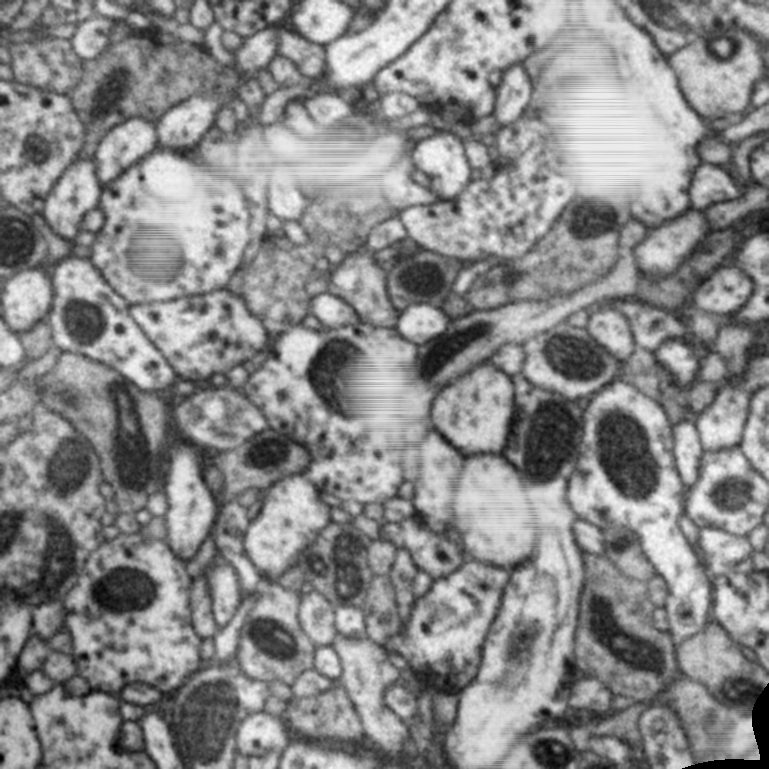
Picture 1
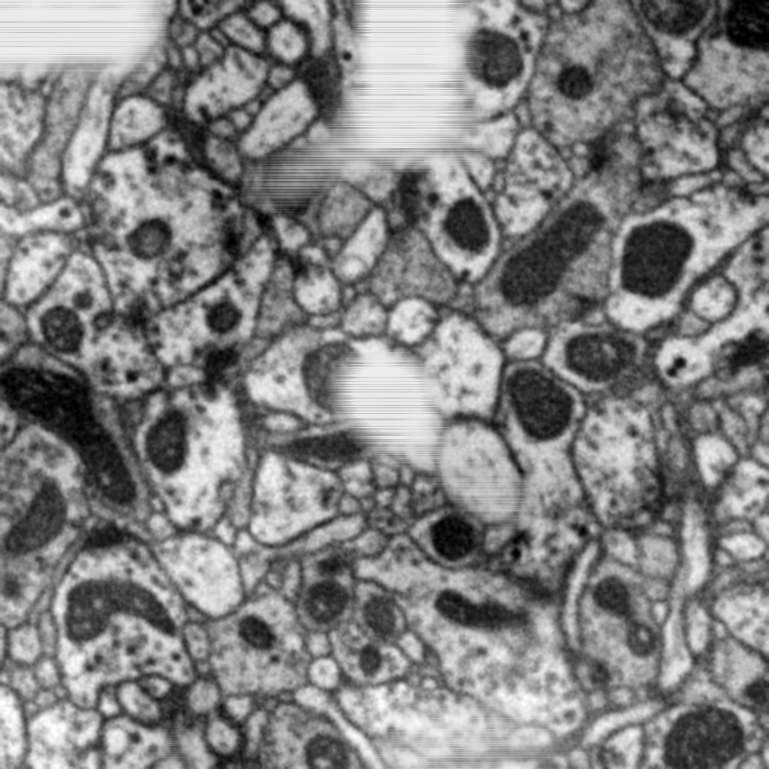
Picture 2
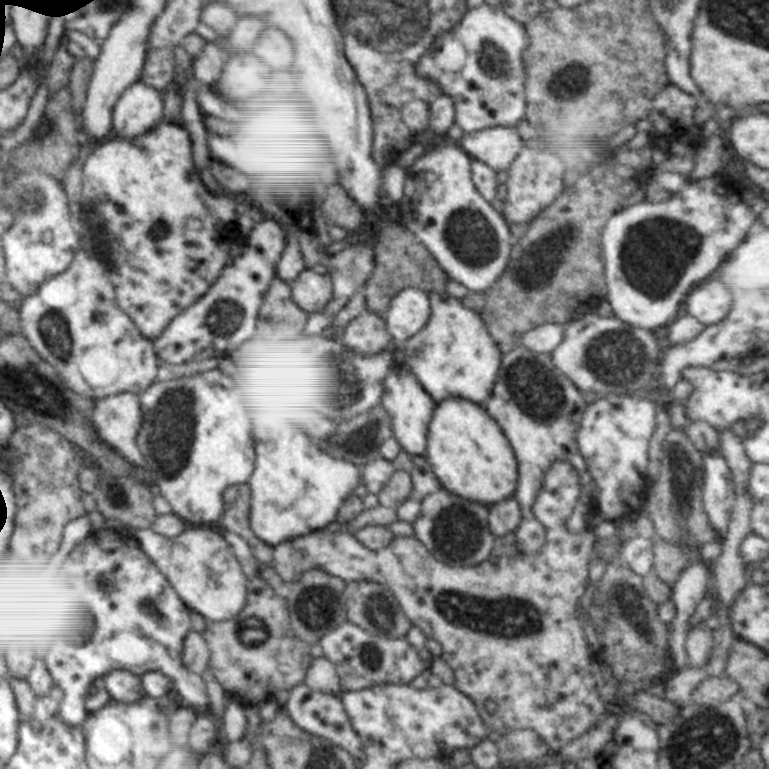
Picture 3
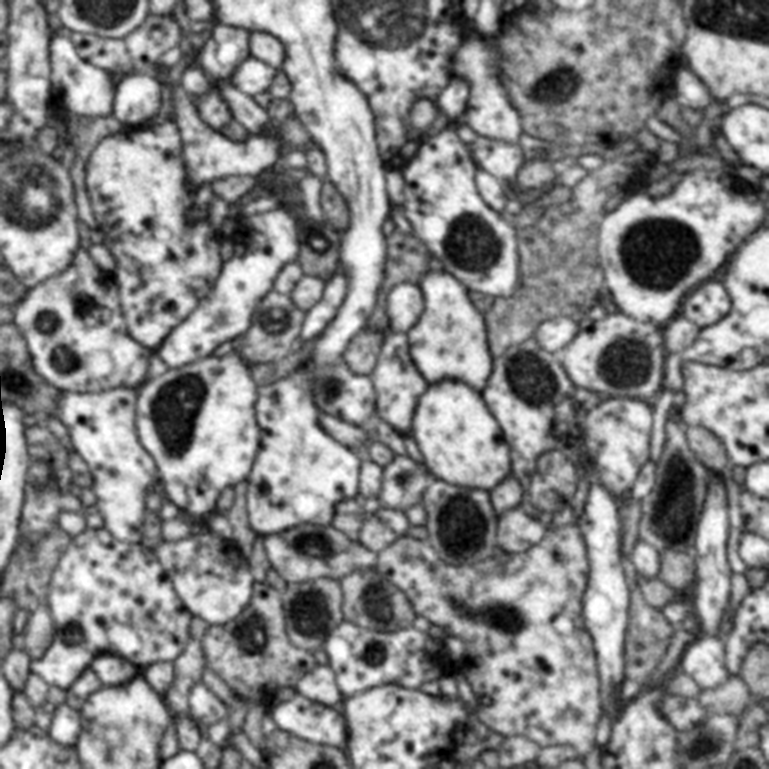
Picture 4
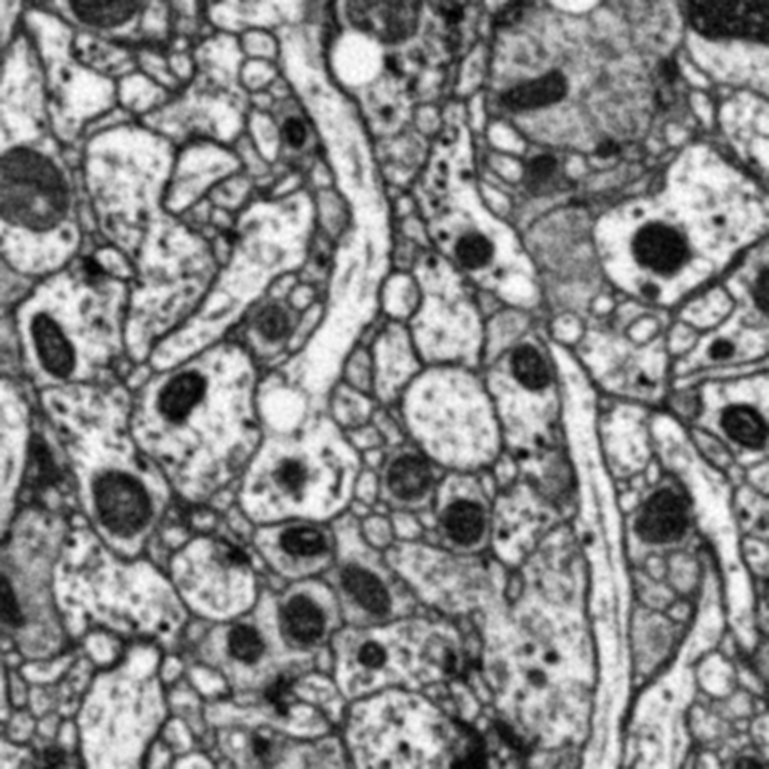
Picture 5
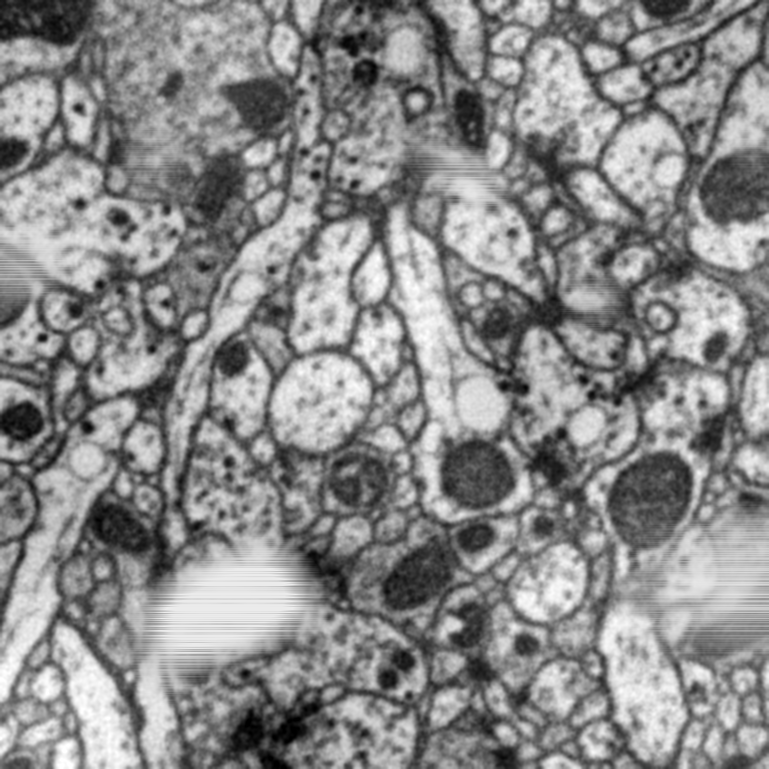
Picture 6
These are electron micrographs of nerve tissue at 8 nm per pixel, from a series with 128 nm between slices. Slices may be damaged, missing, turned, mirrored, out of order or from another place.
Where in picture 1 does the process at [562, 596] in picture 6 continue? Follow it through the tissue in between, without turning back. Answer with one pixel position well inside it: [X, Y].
[225, 583]

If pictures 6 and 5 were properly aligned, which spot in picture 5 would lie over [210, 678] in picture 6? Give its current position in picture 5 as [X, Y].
[558, 678]

